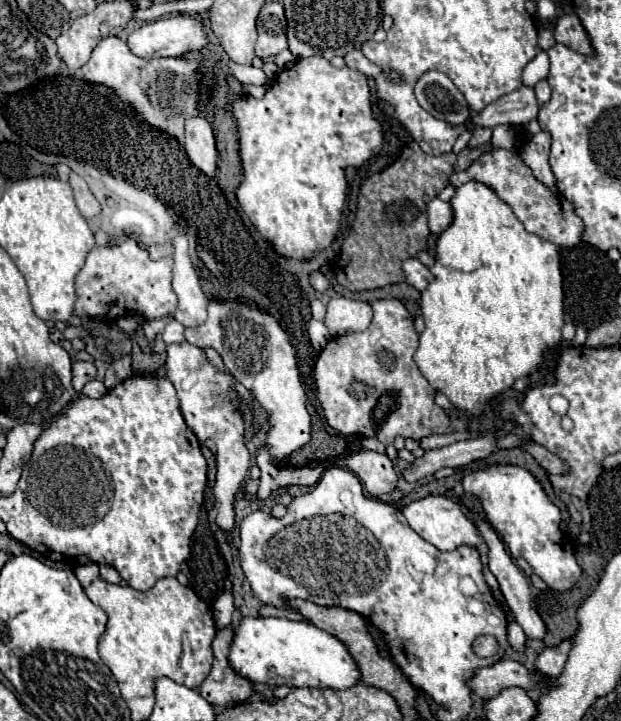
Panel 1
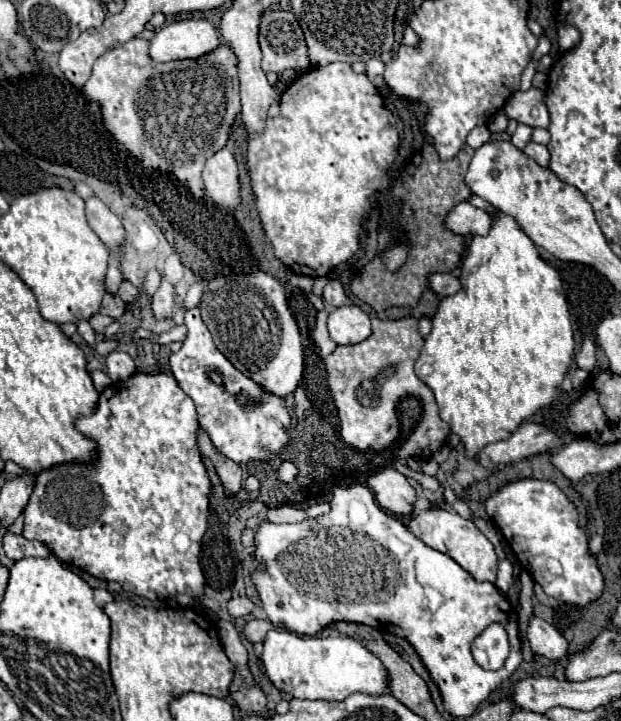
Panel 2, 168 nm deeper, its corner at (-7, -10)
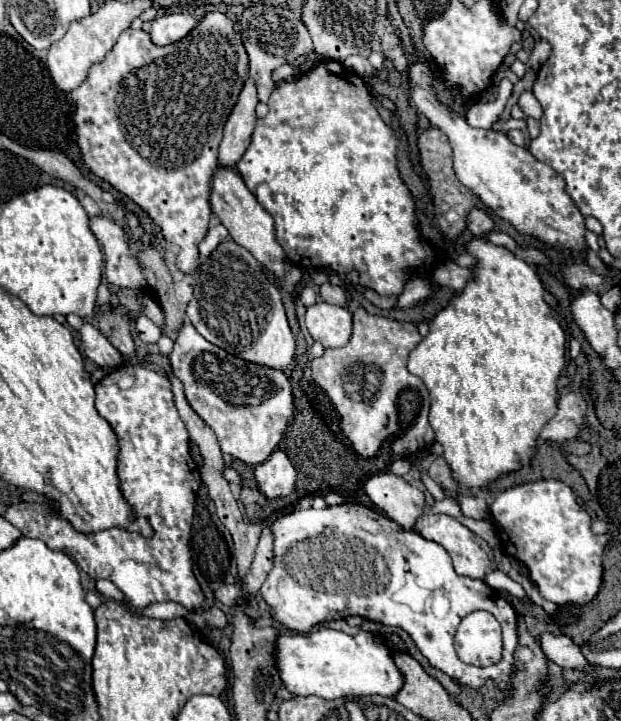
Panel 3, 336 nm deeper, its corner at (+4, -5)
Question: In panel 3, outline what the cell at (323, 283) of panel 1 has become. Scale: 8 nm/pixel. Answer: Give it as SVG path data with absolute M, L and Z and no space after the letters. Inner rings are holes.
M326 282L326 284L320 286L320 296L322 296L324 302L334 304L334 306L344 306L344 304L346 304L346 294L344 294L344 290L342 290L340 286L330 284L330 282Z

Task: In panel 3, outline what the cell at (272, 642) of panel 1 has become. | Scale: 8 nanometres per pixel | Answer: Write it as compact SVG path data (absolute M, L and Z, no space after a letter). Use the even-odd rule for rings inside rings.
M320 628L308 634L280 634L276 642L276 664L282 672L284 686L298 696L320 696L324 700L354 698L354 696L396 696L404 686L404 676L396 666L390 648L376 634L360 630L358 634L346 634L332 628Z

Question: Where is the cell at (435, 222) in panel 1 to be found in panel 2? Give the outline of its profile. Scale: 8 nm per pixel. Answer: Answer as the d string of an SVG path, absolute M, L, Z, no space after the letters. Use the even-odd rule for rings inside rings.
M463 201L447 213L445 227L447 227L447 231L463 235L463 237L487 235L489 227L491 227L491 217L483 209L477 209L471 203Z

